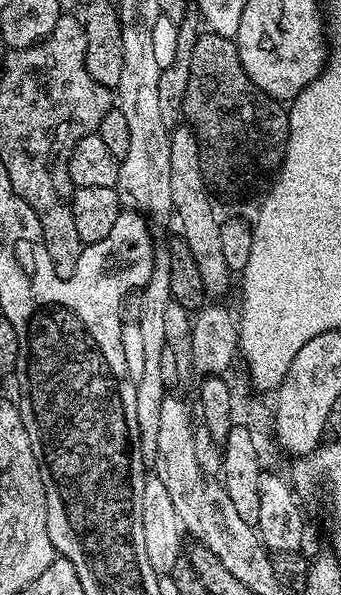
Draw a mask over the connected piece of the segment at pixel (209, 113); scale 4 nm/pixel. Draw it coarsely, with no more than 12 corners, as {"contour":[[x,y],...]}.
{"contour":[[233,39],[192,42],[182,118],[217,195],[263,191],[288,147],[285,103]]}

